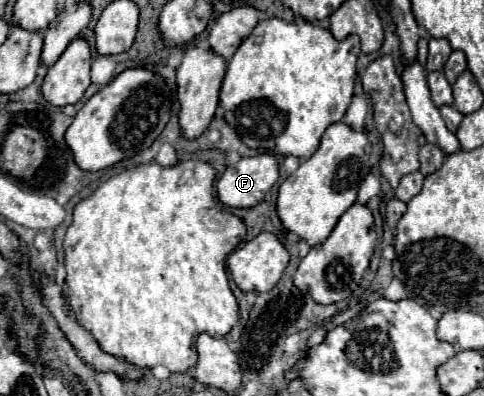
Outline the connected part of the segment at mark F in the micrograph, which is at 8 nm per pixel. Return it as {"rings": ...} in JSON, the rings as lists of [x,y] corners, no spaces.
{"rings":[[[261,153],[243,157],[227,167],[217,181],[217,197],[227,207],[255,207],[265,199],[279,179],[279,163],[273,155]]]}

